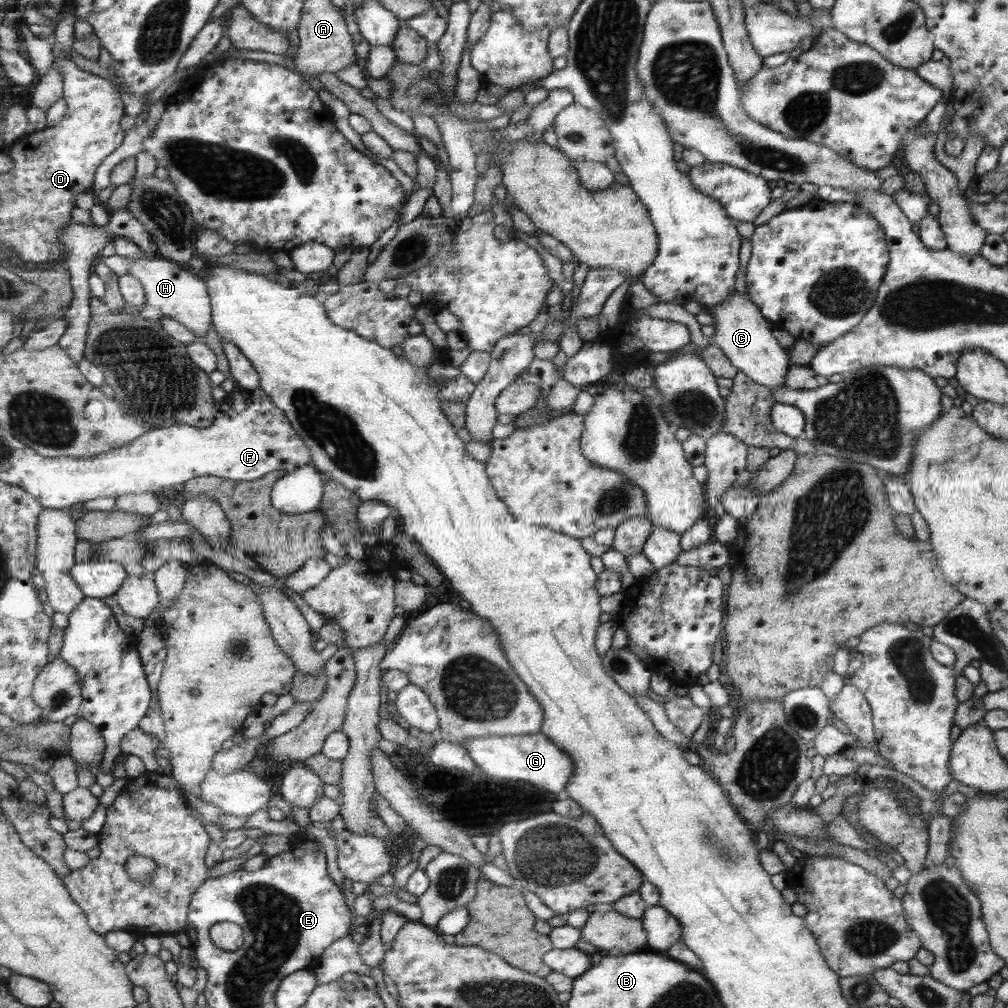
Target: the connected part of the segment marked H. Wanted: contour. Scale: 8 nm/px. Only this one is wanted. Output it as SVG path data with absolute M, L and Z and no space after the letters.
M116 253L103 259L120 276L134 276L145 288L145 302L156 314L163 314L177 320L194 333L198 339L208 334L213 324L212 299L209 297L208 285L197 275L187 271L174 261L157 256L154 259L142 258L138 261L128 259Z

